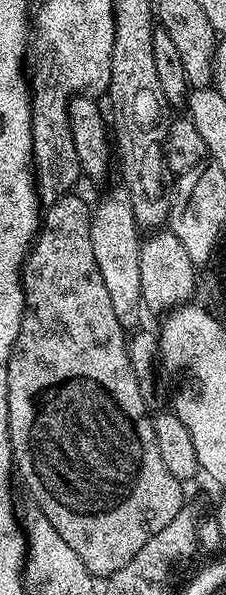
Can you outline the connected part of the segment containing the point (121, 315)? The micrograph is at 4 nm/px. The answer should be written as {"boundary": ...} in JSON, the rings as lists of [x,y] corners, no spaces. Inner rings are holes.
{"boundary":[[[125,187],[117,188],[108,190],[99,199],[98,205],[96,201],[93,206],[90,219],[92,255],[96,255],[96,267],[100,267],[104,287],[108,287],[108,296],[112,299],[112,311],[116,311],[116,319],[123,327],[134,327],[139,324],[138,305],[140,309],[143,304],[140,283],[140,247],[143,238],[138,237],[140,226],[134,218],[132,199],[128,191]]]}

